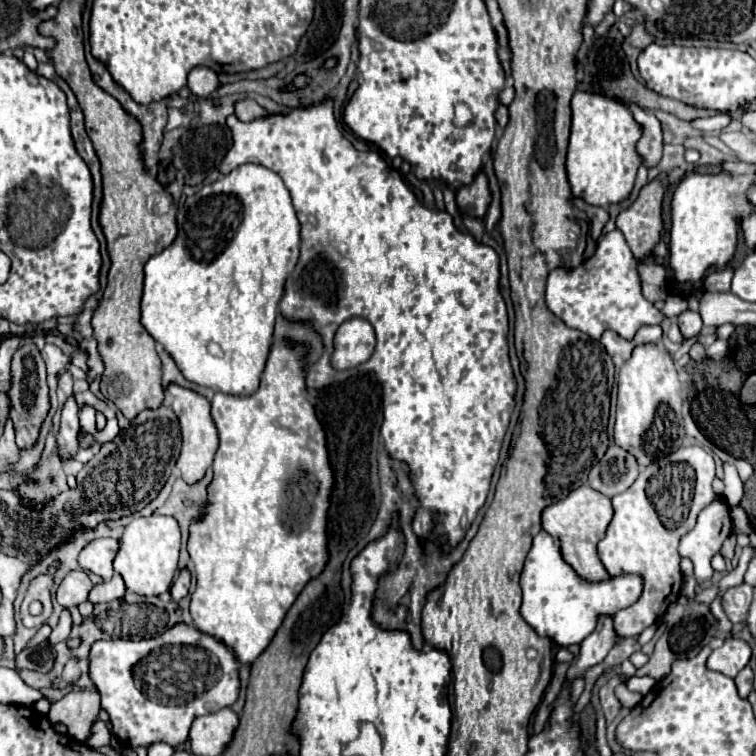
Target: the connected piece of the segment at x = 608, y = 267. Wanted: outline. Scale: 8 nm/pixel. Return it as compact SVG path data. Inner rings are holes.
M619 230L601 236L597 252L581 266L573 270L555 268L549 274L547 306L567 326L587 332L593 340L599 340L605 330L613 330L619 336L631 340L639 326L659 324L663 320L663 314L641 294L637 260Z

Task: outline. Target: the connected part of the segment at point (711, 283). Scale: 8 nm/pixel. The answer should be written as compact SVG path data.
M733 270L711 272L705 278L705 290L707 292L725 292L725 290L731 288L731 278L733 278Z

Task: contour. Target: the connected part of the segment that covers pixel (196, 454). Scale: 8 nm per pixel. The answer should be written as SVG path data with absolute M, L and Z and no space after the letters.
M171 384L167 390L171 396L171 408L177 414L179 422L181 422L181 438L183 438L183 446L181 446L181 454L177 460L177 468L181 472L181 478L187 484L197 484L199 480L203 480L207 468L213 464L213 456L217 452L217 444L219 444L219 436L217 436L217 428L211 420L211 404L197 392L181 388Z

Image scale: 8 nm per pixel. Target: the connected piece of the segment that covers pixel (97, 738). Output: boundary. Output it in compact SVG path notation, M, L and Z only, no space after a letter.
M95 720L95 722L93 722L91 732L89 732L89 738L85 740L85 744L91 746L93 750L109 744L109 732L107 732L107 728L105 728L105 724L103 724L101 720Z

